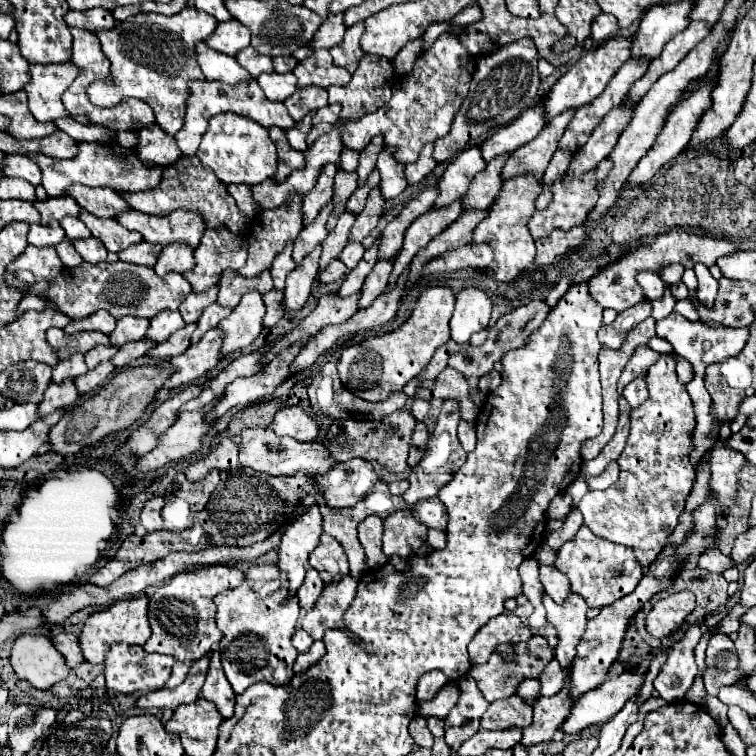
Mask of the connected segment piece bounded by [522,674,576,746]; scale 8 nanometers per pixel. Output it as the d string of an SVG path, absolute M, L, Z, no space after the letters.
M570 674L564 678L562 690L552 698L540 698L534 706L534 722L528 730L522 732L522 742L526 746L552 740L560 726L564 724L564 718L568 718L576 698L570 696Z

